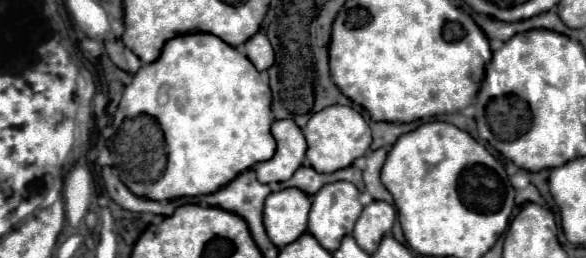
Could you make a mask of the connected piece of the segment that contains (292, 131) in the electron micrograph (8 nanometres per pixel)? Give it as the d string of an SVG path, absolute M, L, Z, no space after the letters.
M275 120L271 126L271 134L277 142L275 156L255 166L257 180L263 184L289 180L293 172L303 164L307 150L305 136L293 120Z

